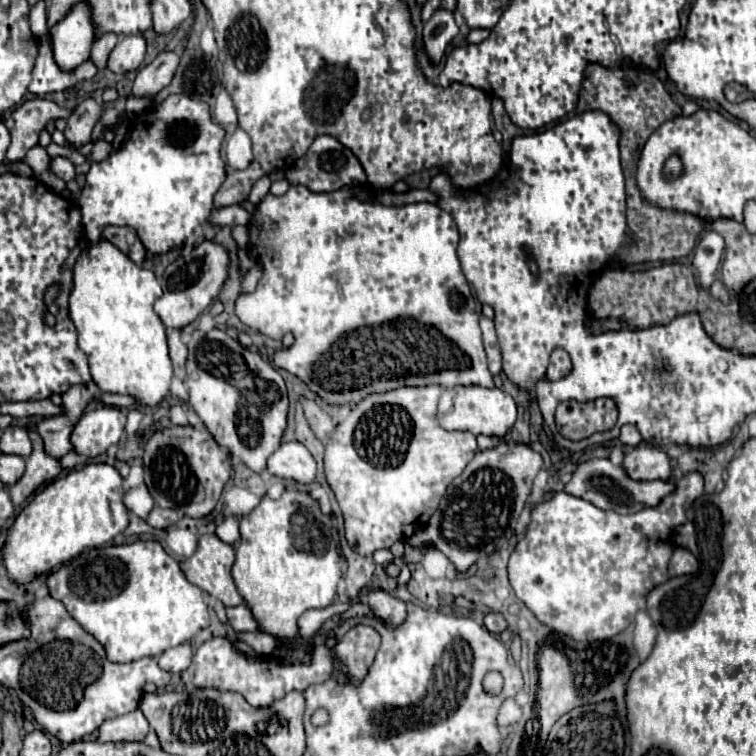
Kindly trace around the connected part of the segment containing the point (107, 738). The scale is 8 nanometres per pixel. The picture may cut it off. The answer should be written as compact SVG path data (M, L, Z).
M137 708L131 714L107 720L99 728L101 742L143 742L145 734L149 732L149 722L143 712Z

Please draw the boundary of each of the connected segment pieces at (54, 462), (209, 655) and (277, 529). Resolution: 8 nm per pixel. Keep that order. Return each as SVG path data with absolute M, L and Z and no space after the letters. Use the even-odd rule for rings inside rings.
M35 430L29 432L29 438L33 442L33 452L27 458L27 470L21 476L21 480L9 488L9 496L15 506L21 506L39 486L53 482L63 470L59 458L45 454L43 440Z
M211 638L195 650L193 664L181 674L185 684L193 684L197 688L217 688L239 692L245 700L255 708L271 706L271 702L283 698L291 690L305 690L311 684L321 684L333 676L333 656L325 644L315 646L313 660L309 666L297 664L287 666L275 662L273 658L247 658L235 650L235 646L227 638Z
M283 494L279 500L265 496L259 506L241 518L241 540L237 544L237 558L233 564L235 586L257 620L257 630L271 634L277 640L293 640L299 634L297 618L309 608L327 608L341 580L343 558L337 550L337 542L331 536L331 528L323 526L303 504L297 502L297 494Z

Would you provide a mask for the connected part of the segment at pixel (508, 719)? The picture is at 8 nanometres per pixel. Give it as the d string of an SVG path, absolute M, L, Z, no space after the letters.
M507 698L507 700L501 704L499 716L497 716L497 724L499 724L499 726L511 726L511 724L515 724L519 718L521 718L521 708L515 704L513 698Z

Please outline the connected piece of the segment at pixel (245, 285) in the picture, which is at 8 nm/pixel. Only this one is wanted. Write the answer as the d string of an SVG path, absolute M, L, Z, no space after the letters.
M253 266L253 268L243 276L243 280L241 280L241 292L243 292L243 294L253 292L255 286L257 286L257 282L259 282L259 278L261 278L261 268L259 268L259 266Z

